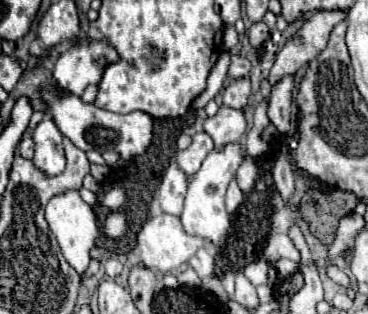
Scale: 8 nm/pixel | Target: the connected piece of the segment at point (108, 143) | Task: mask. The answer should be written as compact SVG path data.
M60 89L54 91L44 91L44 99L50 107L52 119L56 121L60 133L70 139L78 149L90 151L96 149L98 153L104 151L114 151L120 155L122 161L132 161L138 155L144 155L146 149L152 143L152 117L142 113L142 111L132 111L128 115L112 113L98 109L96 105L86 105L82 103L80 97L74 95L64 95L62 99L54 99L54 95L60 95Z

